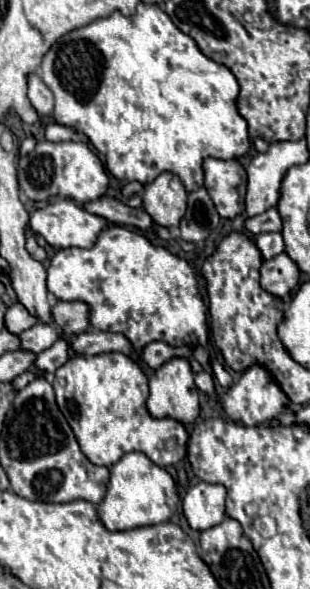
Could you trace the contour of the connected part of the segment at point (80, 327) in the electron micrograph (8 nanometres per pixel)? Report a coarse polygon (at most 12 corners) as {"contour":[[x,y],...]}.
{"contour":[[58,301],[54,323],[68,335],[88,329],[88,305]]}

